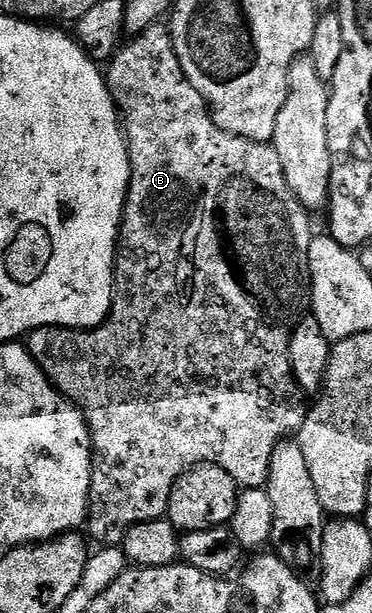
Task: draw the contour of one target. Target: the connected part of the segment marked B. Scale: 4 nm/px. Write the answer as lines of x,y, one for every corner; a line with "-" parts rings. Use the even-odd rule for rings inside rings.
162,22
154,23
152,27
145,29
140,35
128,38
126,41
128,43
125,44
126,42
124,42
116,50
105,67
107,88
113,97
115,107
119,111
123,140
127,143
127,156
129,157
129,165
131,166
131,180
129,181
129,189
127,190
127,200
123,206
123,222
119,225
119,241
115,249
115,290
111,297
111,312
109,312
107,320
100,327
92,327
90,331
42,327
41,329
32,331
25,339
27,352
34,357
35,363
43,370
47,380
52,383
60,395
64,395
67,399
71,400
82,411
83,420
87,423
87,428
91,434
91,497
87,505
85,531
92,540
95,538
99,542
99,545
103,547
120,546
125,537
125,533
129,533
129,529
133,529
135,523
145,523
154,519
164,518
167,514
167,502
169,501
169,493
173,489
173,485
190,467
198,467
200,463
212,463
221,469
225,469
225,473
229,473
229,477
233,477
233,481
240,488
266,488
267,478
269,477
269,461
273,457
273,449
277,449
277,445
284,442
290,436
287,435
290,431
291,434
298,432
299,426
303,424
305,414
305,403
303,407
304,396
301,394
301,390
298,384
295,383
295,379
291,373
289,343
291,333
301,318
299,306
302,303
304,306
305,303
307,250
309,249
313,236
311,223
307,220
309,218
309,212
306,207
302,207
299,204
294,193
287,187
285,173
281,169
281,159
277,157
275,148
271,143
254,143
248,139
238,139
236,135
227,135
211,120
207,102
201,97
201,93
197,93
197,89
193,89
193,85
187,80
185,73
181,69
181,65
177,61
177,55
173,49
173,41
171,40
170,26
164,25

